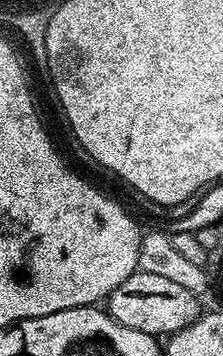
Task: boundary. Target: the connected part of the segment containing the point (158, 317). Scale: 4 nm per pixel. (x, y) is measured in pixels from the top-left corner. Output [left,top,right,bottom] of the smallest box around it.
[106,269,202,337]

